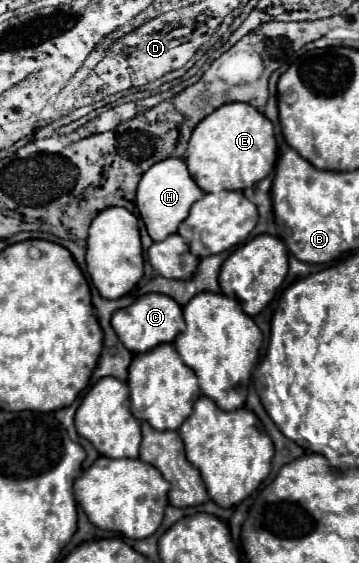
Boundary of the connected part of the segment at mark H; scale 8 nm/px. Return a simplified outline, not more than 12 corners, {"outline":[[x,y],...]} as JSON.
{"outline":[[184,159],[152,165],[136,205],[152,241],[178,231],[204,191]]}

